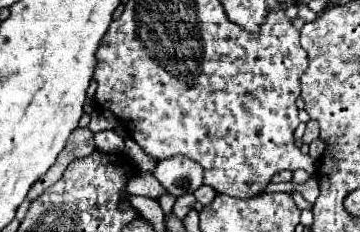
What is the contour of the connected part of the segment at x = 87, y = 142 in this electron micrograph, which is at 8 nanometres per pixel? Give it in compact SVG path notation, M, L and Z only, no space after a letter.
M77 128L77 130L71 134L69 142L65 144L65 150L59 154L57 162L49 168L49 174L45 174L39 182L35 182L35 184L31 186L31 190L29 190L27 198L31 201L39 198L39 196L41 196L41 192L45 192L49 186L53 186L53 184L55 184L55 182L63 176L63 172L65 172L67 164L69 164L73 158L87 156L87 154L91 154L93 150L95 150L93 134L91 134L87 128Z

